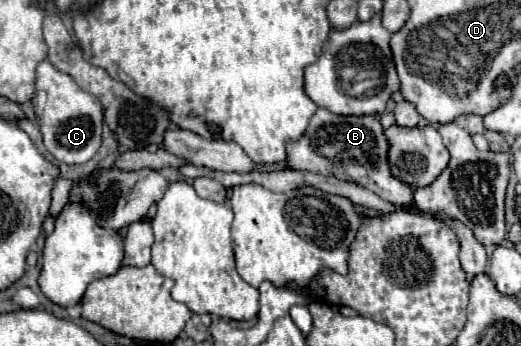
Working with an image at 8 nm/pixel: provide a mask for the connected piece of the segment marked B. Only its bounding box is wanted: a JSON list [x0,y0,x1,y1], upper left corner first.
[287,108,413,204]

